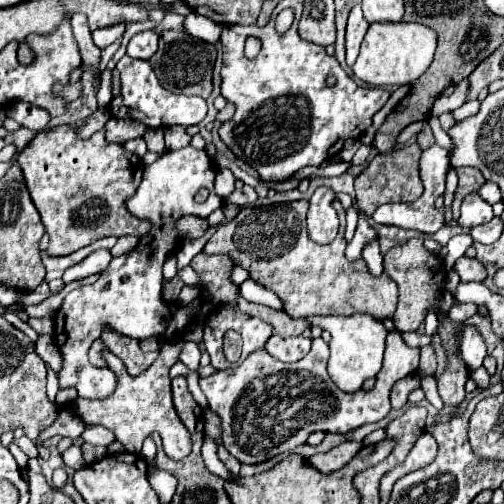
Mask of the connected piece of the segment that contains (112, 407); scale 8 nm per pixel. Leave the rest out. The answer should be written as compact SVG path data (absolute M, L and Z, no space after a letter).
M181 341L165 343L165 347L161 347L161 355L155 359L155 363L135 377L127 373L127 367L119 357L115 357L111 351L103 351L103 355L101 355L103 361L119 377L121 393L115 393L113 397L105 400L77 397L73 405L74 411L87 423L99 423L99 425L107 427L109 431L113 431L115 437L127 447L128 452L140 453L143 439L147 435L151 435L153 431L157 431L163 439L165 453L171 459L187 457L191 451L191 437L189 437L187 427L181 423L181 419L175 413L175 407L171 401L171 379L169 379L169 369L177 361L179 351L181 351Z

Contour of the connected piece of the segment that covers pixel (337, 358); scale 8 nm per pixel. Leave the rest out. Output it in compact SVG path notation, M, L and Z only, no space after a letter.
M363 313L363 315L351 316L310 316L306 320L311 327L323 327L331 333L331 341L329 341L331 357L327 363L327 373L341 391L355 393L361 389L365 379L375 377L379 373L383 361L385 337L387 337L387 329L379 319Z

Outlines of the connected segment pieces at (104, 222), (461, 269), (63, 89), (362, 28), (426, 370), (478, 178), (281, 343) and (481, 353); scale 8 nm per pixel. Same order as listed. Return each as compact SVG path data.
M57 125L49 129L47 133L39 133L17 157L19 167L23 171L27 189L31 193L31 199L41 215L41 221L45 225L45 233L51 237L49 255L69 255L101 237L121 237L121 235L135 235L137 239L145 237L149 233L149 221L137 219L135 215L129 215L129 209L125 207L125 199L137 191L143 175L143 163L135 153L129 153L123 149L123 145L107 143L105 133L97 131L91 139L79 139L69 125Z
M469 257L457 259L453 269L457 269L461 281L465 281L465 283L469 283L469 281L483 281L485 275L487 275L483 263L479 263L477 259L469 259Z
M80 81L75 85L62 86L59 83L56 83L53 86L53 93L55 93L55 95L61 95L61 99L65 99L67 103L69 103L69 101L77 99L77 97L79 97L81 94L81 91L82 85Z
M355 5L349 13L349 21L347 21L345 33L345 48L347 65L353 65L359 53L359 45L367 33L369 23L363 17L361 5Z
M425 345L421 347L421 365L419 365L419 375L433 375L437 369L437 357L435 357L435 349L433 345Z
M459 167L457 169L457 175L459 175L459 185L457 185L457 191L455 191L455 199L453 199L453 219L457 219L459 215L459 205L463 201L463 197L471 191L479 191L481 185L485 183L485 177L481 173L477 173L475 169L467 169L467 167Z
M271 335L267 345L265 345L265 351L279 361L291 363L291 361L303 359L309 353L309 347L311 347L311 339L305 339L301 335L299 337L287 337L287 339Z
M471 326L465 329L460 354L468 366L470 374L483 365L483 360L487 355L487 348L476 327Z

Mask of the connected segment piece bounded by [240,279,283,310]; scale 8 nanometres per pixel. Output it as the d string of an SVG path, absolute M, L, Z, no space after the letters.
M251 279L240 285L240 292L250 302L268 305L276 310L283 310L282 302L276 294Z

